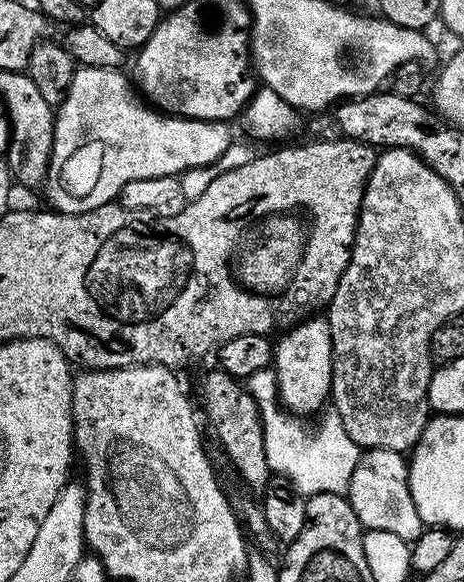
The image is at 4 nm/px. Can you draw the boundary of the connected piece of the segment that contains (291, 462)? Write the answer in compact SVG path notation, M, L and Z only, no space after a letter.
M273 368L261 369L259 373L253 378L252 384L254 384L254 389L252 388L252 396L254 402L258 404L258 411L262 419L262 424L264 426L262 430L262 435L264 437L264 447L266 448L266 454L268 455L268 467L270 468L271 474L278 475L278 473L283 473L285 480L289 482L293 488L297 489L299 493L305 495L306 497L311 497L317 493L341 493L345 494L350 487L350 479L352 477L352 471L356 467L358 458L360 456L360 446L355 443L352 439L348 439L348 431L344 431L344 423L340 423L337 413L330 411L327 412L328 415L322 421L322 426L319 427L318 433L309 433L304 426L301 425L301 420L295 419L283 406L280 404L278 399L278 380L274 377Z

